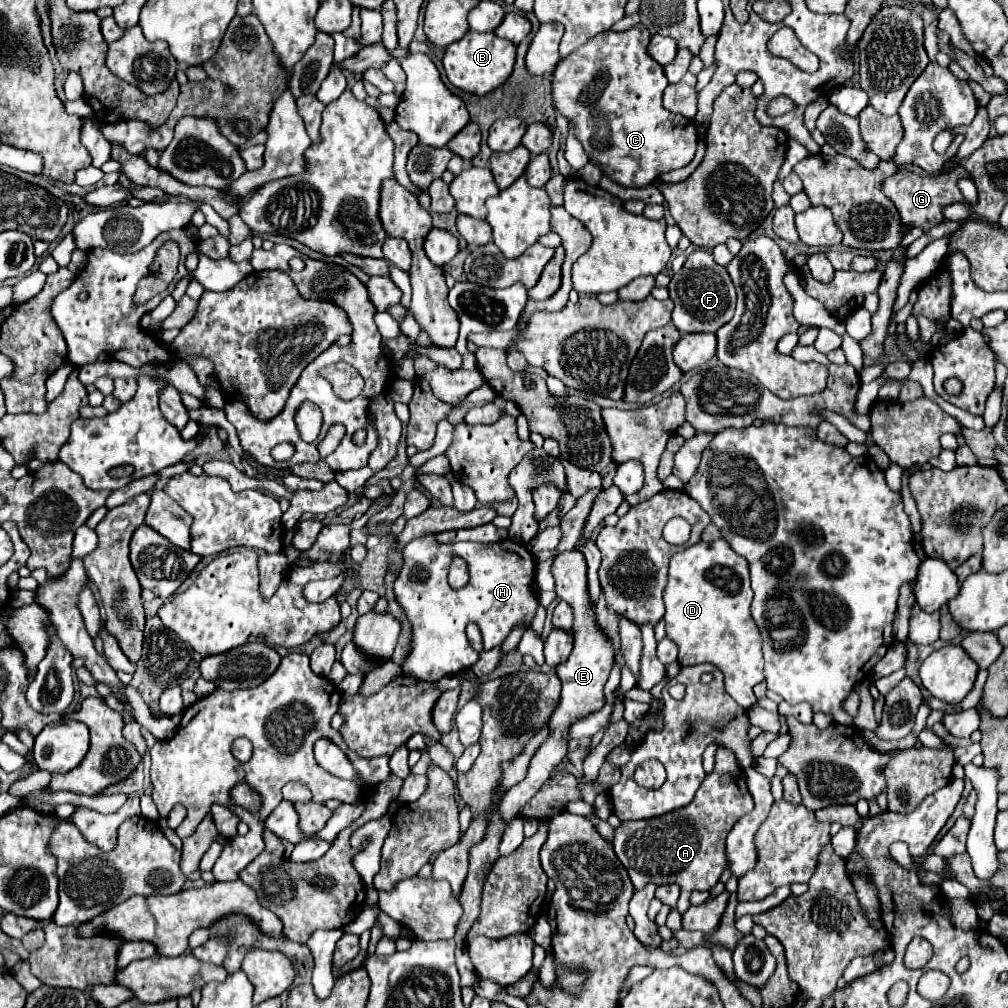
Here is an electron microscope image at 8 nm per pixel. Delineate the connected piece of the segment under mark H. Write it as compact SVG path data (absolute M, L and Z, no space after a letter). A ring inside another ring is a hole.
M427 533L423 537L411 539L405 549L405 565L399 577L393 583L395 599L405 611L405 617L411 623L411 643L409 643L409 655L405 663L401 665L405 675L411 675L415 679L427 679L427 681L437 681L445 675L459 675L467 671L477 659L477 651L469 645L465 627L467 623L477 623L483 635L483 651L489 651L493 647L499 647L505 637L515 629L515 627L531 627L531 621L535 617L539 599L535 593L535 557L531 549L525 543L505 539L497 543L455 543L455 545L445 545L435 539L435 533ZM453 555L463 557L469 563L469 583L463 589L451 589L447 583L447 573Z

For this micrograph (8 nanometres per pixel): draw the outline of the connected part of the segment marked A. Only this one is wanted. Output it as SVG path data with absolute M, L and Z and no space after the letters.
M717 749L713 773L705 777L699 793L683 811L673 811L659 819L625 821L615 829L613 849L635 889L643 889L647 883L677 883L681 887L683 903L687 903L691 891L709 891L719 881L727 867L725 837L751 807L753 799L745 783L745 773L735 763L735 755L727 749Z

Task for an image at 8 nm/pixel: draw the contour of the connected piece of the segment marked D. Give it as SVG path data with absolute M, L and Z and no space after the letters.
M717 539L713 543L695 543L685 551L679 551L671 557L669 563L669 581L665 587L665 629L667 637L679 647L679 663L681 665L699 665L713 663L725 675L725 687L729 695L739 701L741 707L749 709L757 697L753 695L753 687L765 679L763 675L763 655L761 655L761 635L751 617L749 605L753 599L751 581L749 581L749 565L737 555L725 539Z

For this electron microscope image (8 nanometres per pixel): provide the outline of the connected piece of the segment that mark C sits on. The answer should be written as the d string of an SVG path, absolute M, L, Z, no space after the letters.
M637 25L623 33L603 31L603 35L597 35L597 39L591 39L591 43L579 47L575 55L563 59L553 73L553 105L567 119L575 119L575 135L579 135L589 161L599 165L599 169L613 183L619 183L623 187L651 185L661 173L687 165L693 159L697 147L695 123L663 107L661 99L669 83L663 75L663 67L659 67L659 63L655 63L647 55L647 43L649 31L645 29L645 25Z

